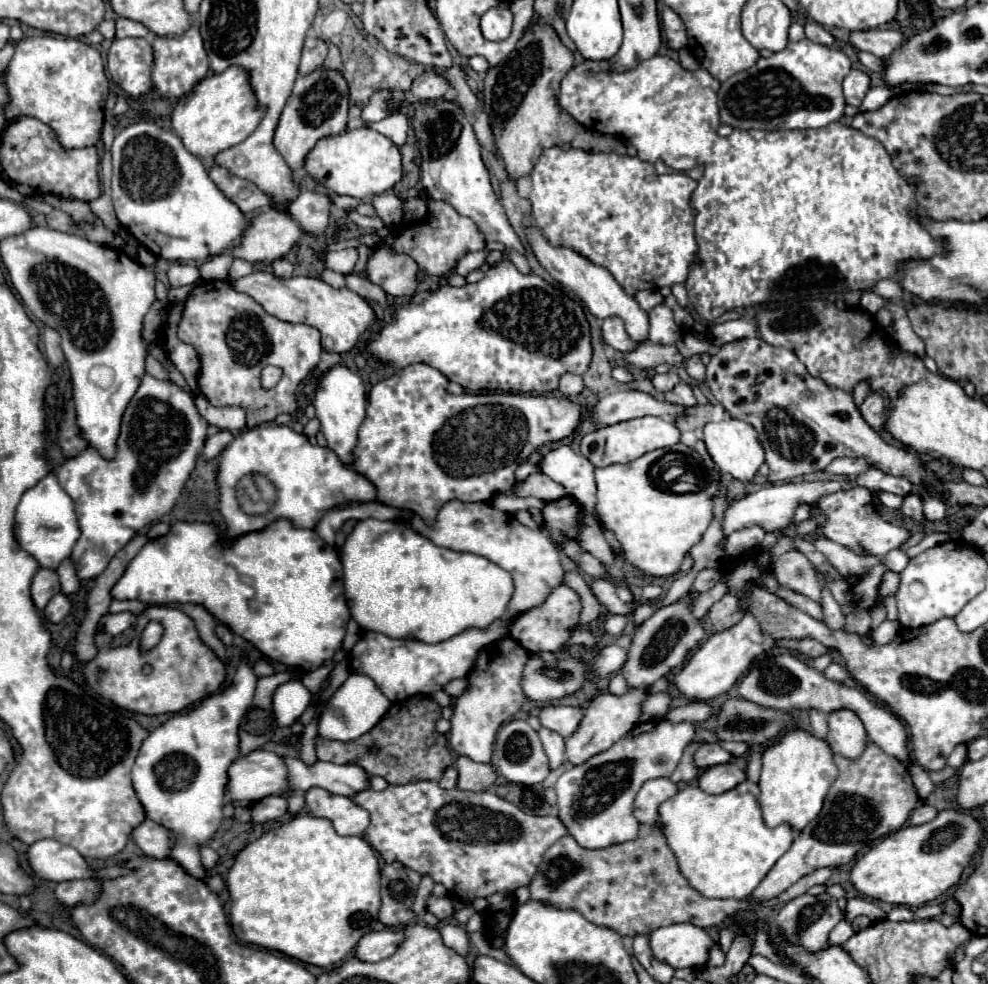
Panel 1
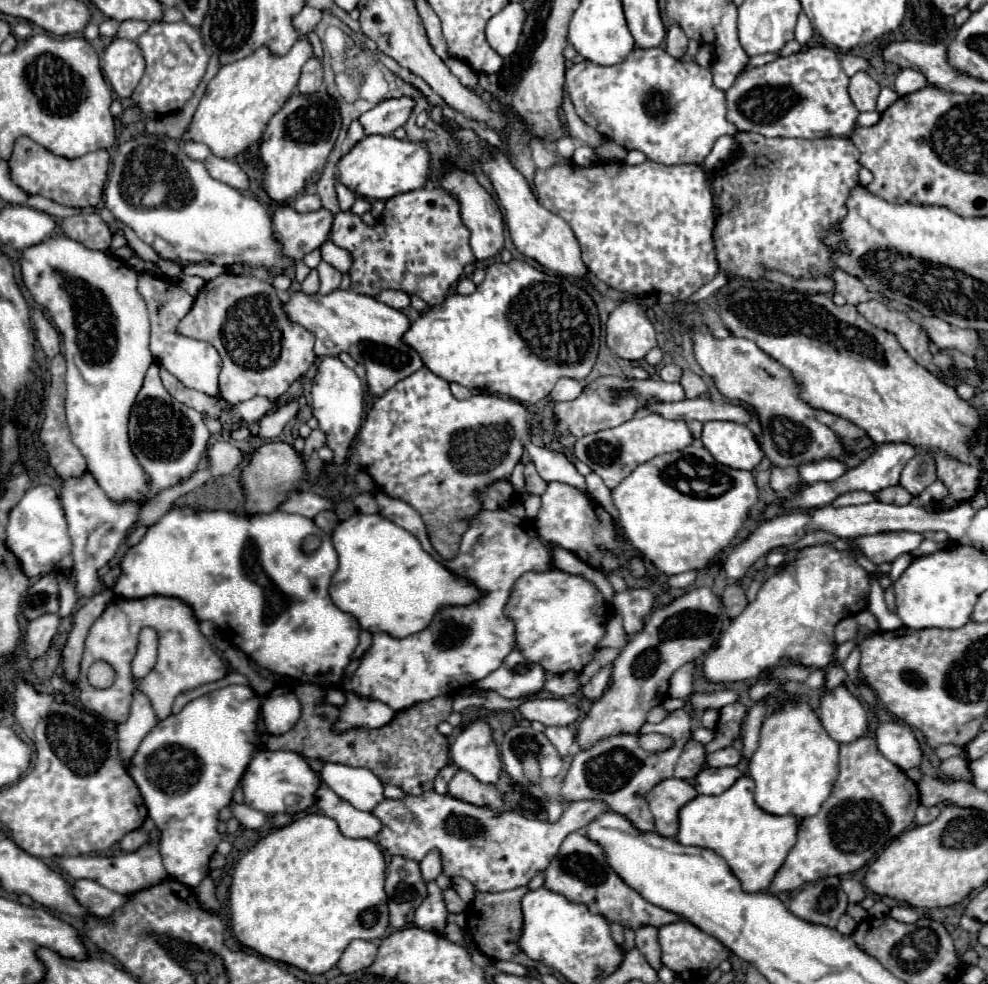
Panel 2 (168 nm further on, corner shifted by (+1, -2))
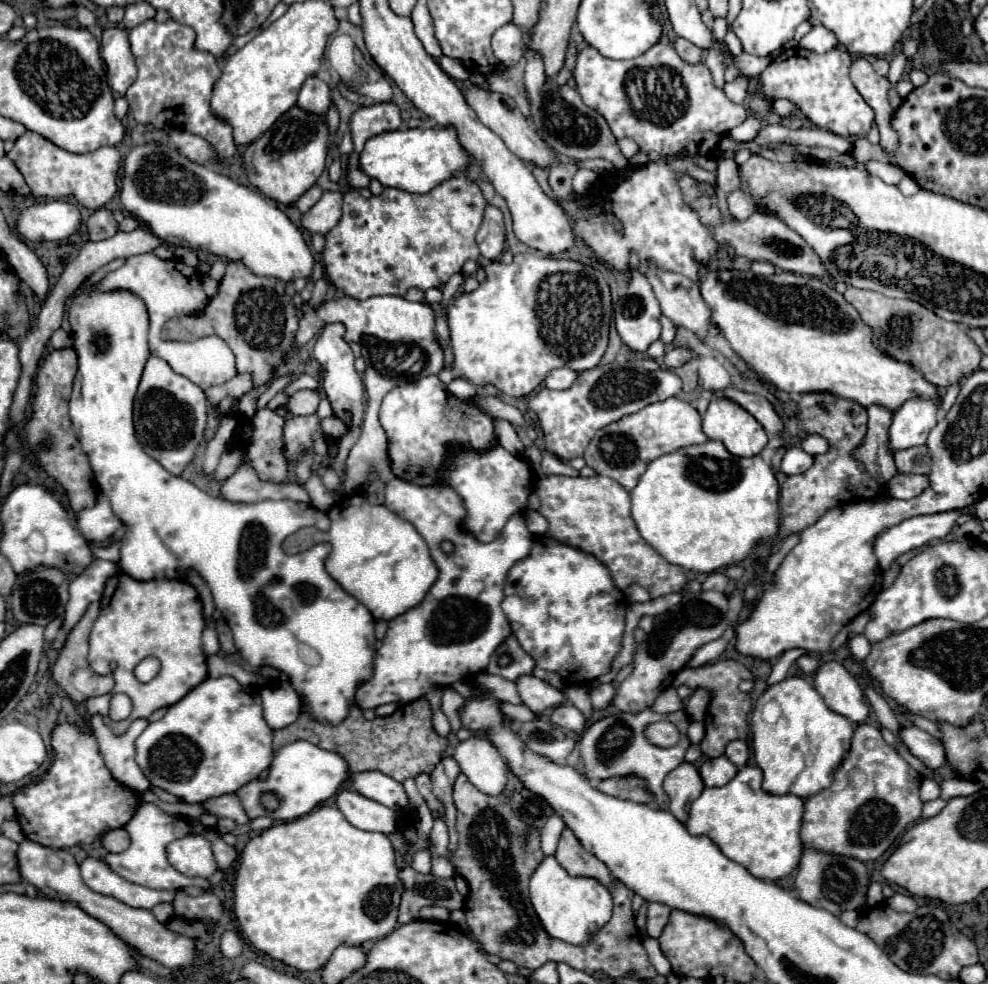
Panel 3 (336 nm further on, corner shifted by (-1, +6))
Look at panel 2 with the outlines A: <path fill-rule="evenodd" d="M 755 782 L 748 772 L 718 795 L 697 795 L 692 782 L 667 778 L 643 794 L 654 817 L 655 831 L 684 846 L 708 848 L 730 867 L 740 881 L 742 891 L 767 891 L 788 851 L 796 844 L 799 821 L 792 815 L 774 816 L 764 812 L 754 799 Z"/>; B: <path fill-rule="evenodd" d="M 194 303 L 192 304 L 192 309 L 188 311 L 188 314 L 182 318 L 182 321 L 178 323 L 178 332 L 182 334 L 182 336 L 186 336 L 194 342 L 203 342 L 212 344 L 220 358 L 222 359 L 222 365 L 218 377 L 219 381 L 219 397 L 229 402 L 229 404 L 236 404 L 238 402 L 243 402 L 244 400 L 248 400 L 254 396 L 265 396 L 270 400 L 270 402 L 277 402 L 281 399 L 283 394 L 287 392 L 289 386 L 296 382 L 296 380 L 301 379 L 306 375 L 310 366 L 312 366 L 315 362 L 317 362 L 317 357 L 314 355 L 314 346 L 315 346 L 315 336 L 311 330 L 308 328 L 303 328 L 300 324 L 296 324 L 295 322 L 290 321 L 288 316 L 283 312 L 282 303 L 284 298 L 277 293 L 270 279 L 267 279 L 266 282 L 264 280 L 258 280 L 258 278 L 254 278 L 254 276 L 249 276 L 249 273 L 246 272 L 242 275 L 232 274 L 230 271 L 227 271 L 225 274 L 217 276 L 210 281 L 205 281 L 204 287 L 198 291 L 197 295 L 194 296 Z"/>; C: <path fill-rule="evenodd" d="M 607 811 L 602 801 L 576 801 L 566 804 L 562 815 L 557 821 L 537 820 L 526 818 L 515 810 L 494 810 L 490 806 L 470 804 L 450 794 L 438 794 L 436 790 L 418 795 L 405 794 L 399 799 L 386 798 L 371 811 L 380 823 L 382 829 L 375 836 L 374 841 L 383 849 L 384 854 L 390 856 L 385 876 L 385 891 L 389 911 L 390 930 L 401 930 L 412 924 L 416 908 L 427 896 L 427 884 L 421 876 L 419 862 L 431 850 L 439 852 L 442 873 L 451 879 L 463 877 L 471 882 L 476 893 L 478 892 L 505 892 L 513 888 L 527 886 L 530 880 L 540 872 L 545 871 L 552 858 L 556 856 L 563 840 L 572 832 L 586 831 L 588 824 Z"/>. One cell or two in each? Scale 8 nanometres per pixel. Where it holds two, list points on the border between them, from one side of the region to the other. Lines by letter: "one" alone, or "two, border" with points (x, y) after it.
A: two, border (696, 795), (677, 812), (678, 827), (675, 838)
B: one
C: two, border (390, 857), (399, 855), (413, 859), (418, 863)

